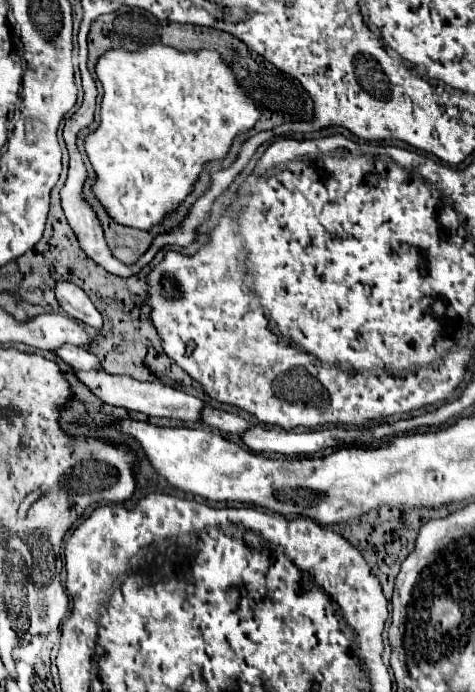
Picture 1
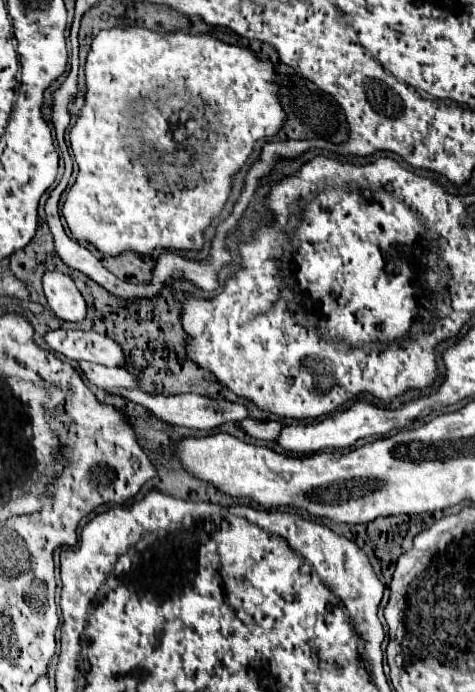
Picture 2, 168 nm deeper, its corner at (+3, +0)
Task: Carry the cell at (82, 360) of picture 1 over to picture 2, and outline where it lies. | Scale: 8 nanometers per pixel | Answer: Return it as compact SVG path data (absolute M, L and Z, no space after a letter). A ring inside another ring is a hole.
M78 361L80 369L84 371L86 379L94 385L98 385L100 389L110 389L110 387L138 387L136 377L132 377L132 373L128 373L124 367L106 367L106 365L98 365L98 363L90 363L90 361Z

